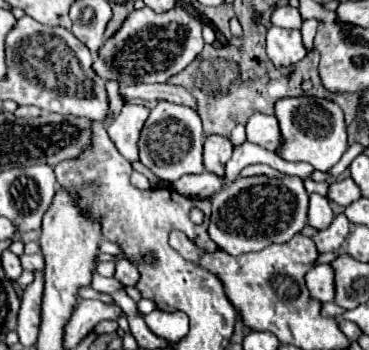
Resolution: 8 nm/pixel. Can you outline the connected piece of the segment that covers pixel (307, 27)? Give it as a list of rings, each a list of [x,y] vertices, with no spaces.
[[[308,19],[302,23],[302,39],[304,39],[304,45],[308,51],[312,51],[312,41],[314,41],[314,35],[316,35],[316,27],[318,27],[318,21],[316,19]]]

